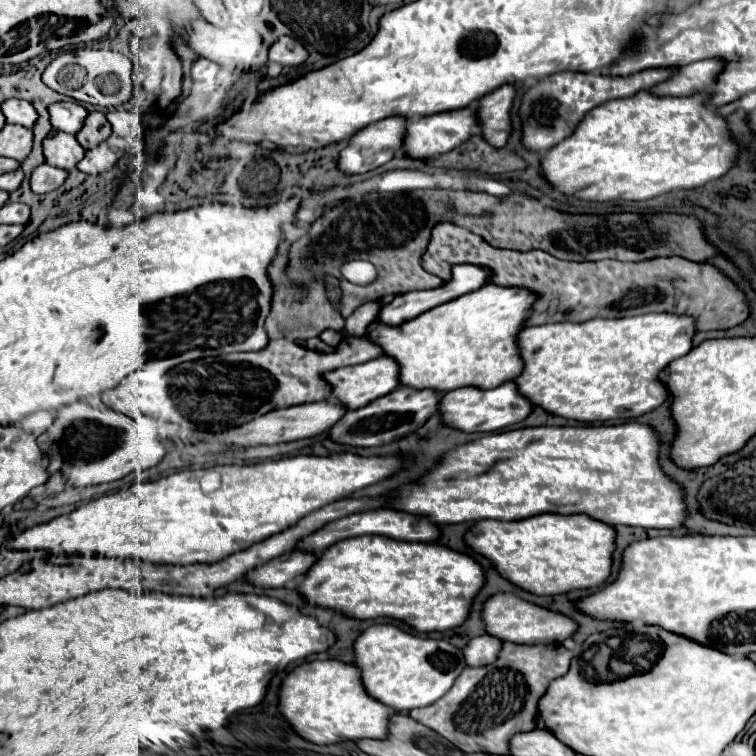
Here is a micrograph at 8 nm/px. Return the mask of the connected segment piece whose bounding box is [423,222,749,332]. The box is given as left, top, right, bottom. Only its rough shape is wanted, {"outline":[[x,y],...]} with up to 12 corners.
{"outline":[[457,224],[423,268],[455,264],[537,294],[523,328],[669,312],[695,330],[749,316],[715,266],[653,258],[567,262],[499,250]]}

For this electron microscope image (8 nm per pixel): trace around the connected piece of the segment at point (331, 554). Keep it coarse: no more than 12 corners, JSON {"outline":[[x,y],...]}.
{"outline":[[359,536],[297,592],[417,632],[465,622],[485,582],[467,554]]}

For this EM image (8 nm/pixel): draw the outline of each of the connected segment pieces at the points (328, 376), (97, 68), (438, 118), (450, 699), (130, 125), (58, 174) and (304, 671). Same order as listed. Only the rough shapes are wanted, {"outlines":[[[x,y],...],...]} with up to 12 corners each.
{"outlines":[[[387,356],[325,372],[331,396],[361,408],[399,386]],[[113,50],[59,54],[43,82],[113,108],[131,98],[131,62]],[[471,108],[407,120],[403,152],[445,154],[477,128]],[[503,644],[409,716],[465,754],[505,754],[569,670],[563,644]],[[111,110],[113,132],[127,140],[141,134],[141,118],[133,112]],[[41,164],[31,174],[31,190],[57,190],[67,172]],[[337,660],[293,668],[279,712],[313,744],[383,738],[393,708]]]}

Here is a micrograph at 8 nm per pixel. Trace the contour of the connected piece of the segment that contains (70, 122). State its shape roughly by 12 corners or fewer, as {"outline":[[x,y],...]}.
{"outline":[[55,102],[51,126],[77,134],[87,110],[77,102]]}

